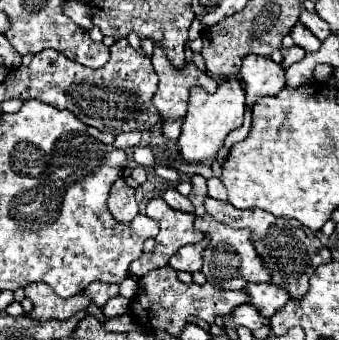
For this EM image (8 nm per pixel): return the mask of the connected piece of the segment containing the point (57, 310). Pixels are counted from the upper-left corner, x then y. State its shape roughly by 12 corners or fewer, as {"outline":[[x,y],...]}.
{"outline":[[27,284],[33,318],[67,320],[91,302],[85,294],[61,298],[47,284]]}

